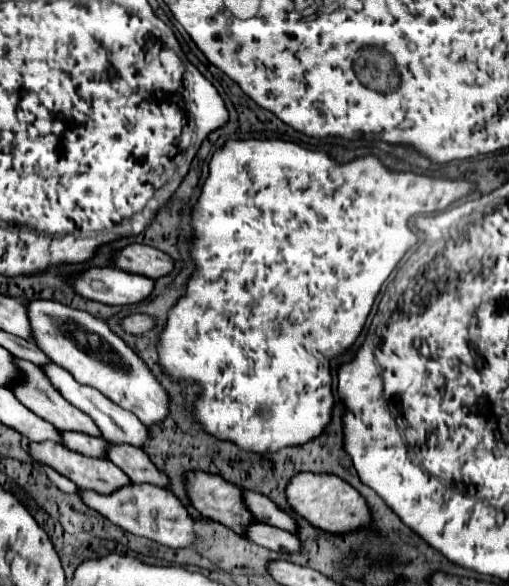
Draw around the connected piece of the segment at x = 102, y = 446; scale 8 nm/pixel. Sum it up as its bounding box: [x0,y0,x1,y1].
[61,431,107,459]

